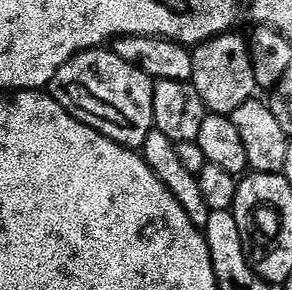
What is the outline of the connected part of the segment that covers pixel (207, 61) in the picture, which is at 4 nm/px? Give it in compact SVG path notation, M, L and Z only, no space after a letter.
M240 32L224 33L203 42L192 50L193 80L191 84L199 91L199 99L203 99L209 113L218 113L224 117L232 117L243 103L254 100L258 92L255 83L255 67L251 63L248 40L239 35Z

